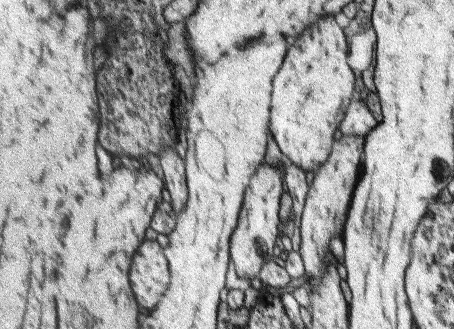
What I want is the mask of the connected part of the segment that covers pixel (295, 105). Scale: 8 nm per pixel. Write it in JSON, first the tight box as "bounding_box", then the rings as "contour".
{"bounding_box":[269,16,357,172],"contour":[[[320,16],[321,20],[319,22],[314,22],[311,26],[306,26],[305,30],[295,39],[289,39],[289,47],[286,52],[286,56],[283,59],[283,64],[279,68],[279,72],[273,76],[273,84],[271,84],[271,94],[270,94],[270,107],[269,107],[269,132],[271,132],[272,141],[277,145],[277,148],[287,158],[289,163],[293,163],[298,166],[301,171],[312,171],[315,172],[317,169],[328,159],[329,153],[334,145],[333,134],[335,130],[341,127],[343,118],[346,116],[346,109],[350,106],[350,100],[357,93],[354,88],[354,73],[350,69],[348,61],[348,49],[347,37],[333,17],[331,16]]]}

